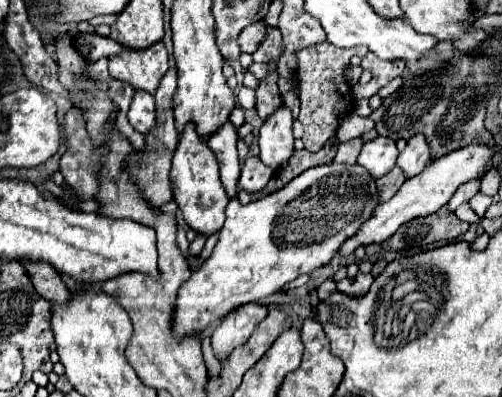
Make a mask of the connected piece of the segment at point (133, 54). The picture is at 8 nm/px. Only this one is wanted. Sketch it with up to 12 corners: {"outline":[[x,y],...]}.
{"outline":[[164,43],[124,47],[110,57],[110,75],[156,93],[168,71]]}

